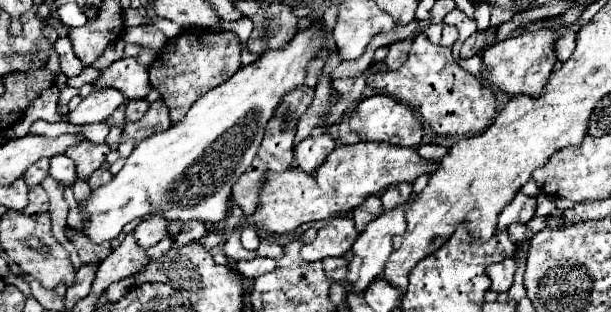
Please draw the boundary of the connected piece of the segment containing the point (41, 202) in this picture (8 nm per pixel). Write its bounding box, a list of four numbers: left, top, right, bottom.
[23,185,49,215]

